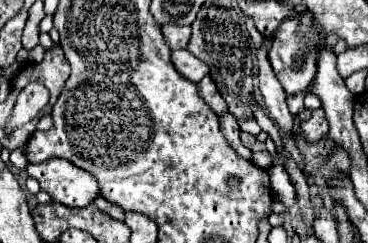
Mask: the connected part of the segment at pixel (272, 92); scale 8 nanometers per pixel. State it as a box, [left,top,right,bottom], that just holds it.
[257,38,293,132]

